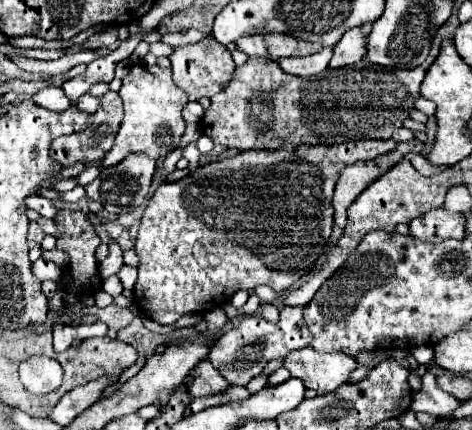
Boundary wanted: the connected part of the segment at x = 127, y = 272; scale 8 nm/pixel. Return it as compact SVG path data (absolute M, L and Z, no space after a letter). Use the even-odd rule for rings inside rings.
M123 265L121 271L117 273L117 277L121 279L121 283L123 283L125 289L133 289L133 285L137 281L137 269L135 267L129 267L129 265Z

